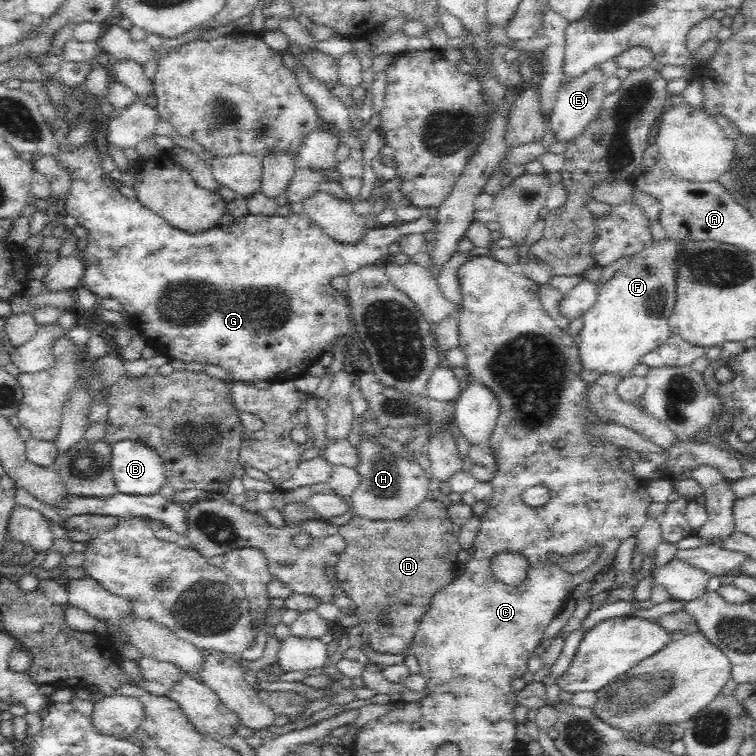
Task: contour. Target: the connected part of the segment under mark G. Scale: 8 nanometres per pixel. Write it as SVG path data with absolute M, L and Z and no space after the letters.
M98 127L90 134L82 144L72 146L68 142L68 135L64 138L64 142L56 141L56 149L51 156L56 160L56 163L70 175L71 190L66 200L62 202L65 206L67 214L74 217L78 221L78 225L86 228L88 236L86 236L86 248L76 252L76 256L81 259L84 274L81 280L81 286L90 290L94 294L97 301L103 298L114 298L123 310L128 314L128 321L130 327L136 329L139 334L146 340L146 344L151 346L157 355L166 355L170 359L182 360L188 362L200 362L203 365L212 364L212 366L220 366L228 373L229 382L232 381L246 381L256 382L259 380L272 381L289 381L304 372L314 362L317 362L319 357L328 350L332 344L344 340L345 337L351 336L351 321L349 320L348 305L344 294L337 291L331 286L332 278L340 275L345 275L350 272L365 267L372 267L382 263L382 256L388 254L388 246L397 241L397 238L404 233L420 233L423 234L428 231L433 231L436 226L436 216L432 212L424 212L418 220L410 221L408 223L399 222L389 226L378 226L369 229L366 234L366 240L360 244L336 244L332 242L324 231L316 226L312 218L302 210L295 211L295 214L286 214L286 216L256 216L248 214L248 216L236 218L232 224L226 224L211 228L204 234L188 234L182 232L180 229L174 228L166 223L160 216L157 216L150 208L147 208L143 202L136 198L128 198L124 194L120 194L118 183L114 182L109 174L104 172L100 154L105 148L104 131Z

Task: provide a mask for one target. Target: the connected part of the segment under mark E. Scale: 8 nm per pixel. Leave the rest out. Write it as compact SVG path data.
M610 59L561 81L552 112L549 114L550 129L554 131L558 140L572 142L572 138L590 124L596 113L601 110L602 101L607 95L605 91L606 79L616 76L617 69L615 61Z

